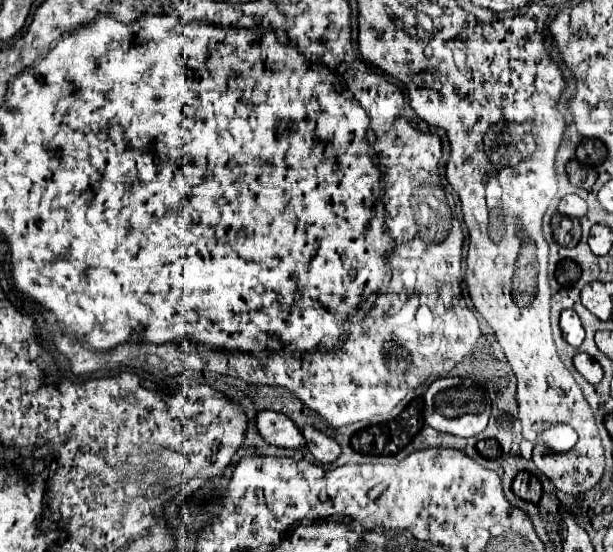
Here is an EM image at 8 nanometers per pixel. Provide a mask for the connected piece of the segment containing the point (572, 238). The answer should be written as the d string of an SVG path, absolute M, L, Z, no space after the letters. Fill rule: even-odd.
M553 220L553 232L555 232L557 242L561 242L563 246L573 246L573 244L577 244L579 238L581 238L579 226L573 226L573 230L571 230L569 234L563 234L563 232L559 230L559 220Z

